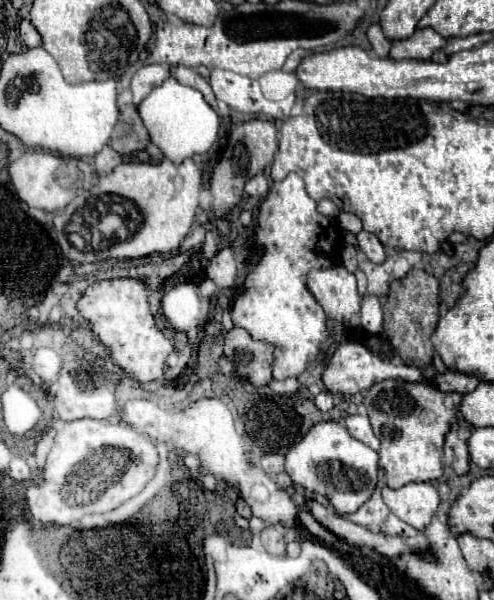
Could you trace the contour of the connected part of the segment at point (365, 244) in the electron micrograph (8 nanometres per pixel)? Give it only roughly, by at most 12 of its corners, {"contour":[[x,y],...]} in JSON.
{"contour":[[371,232],[357,234],[357,246],[371,262],[385,260],[385,248]]}

